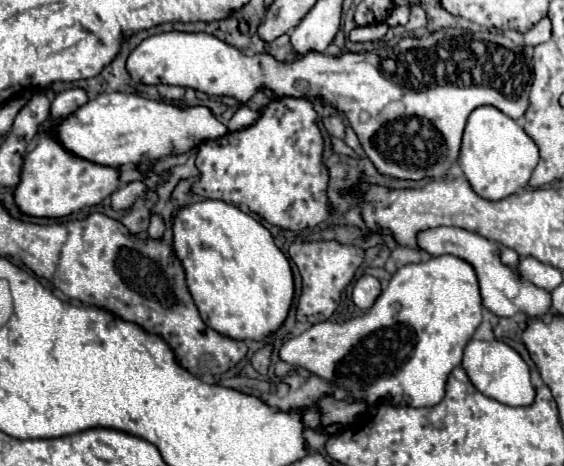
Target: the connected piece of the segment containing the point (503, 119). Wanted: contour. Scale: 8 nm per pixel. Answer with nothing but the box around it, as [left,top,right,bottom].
[458,106,538,200]

